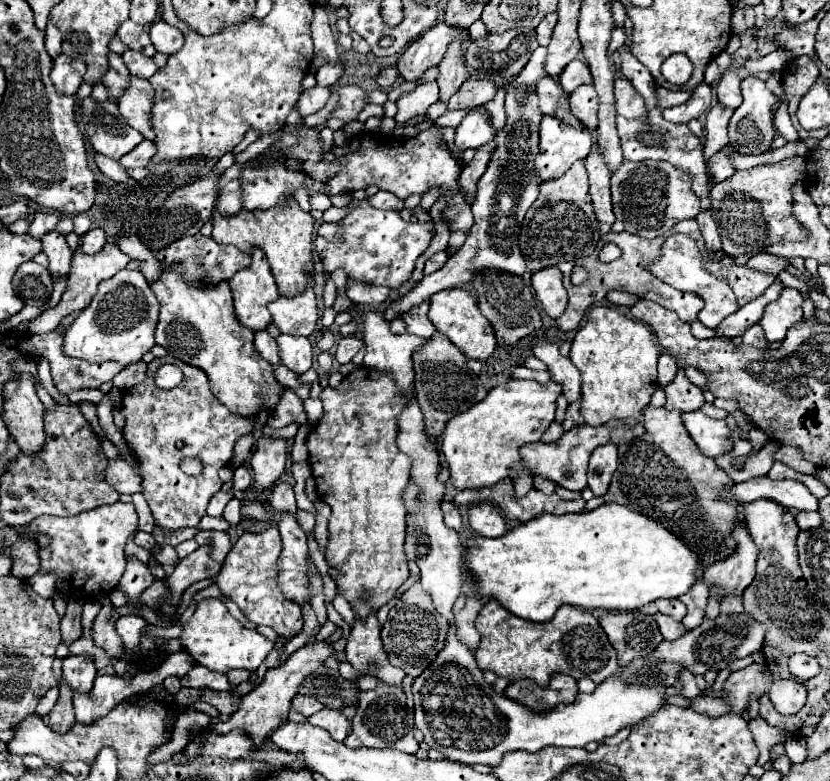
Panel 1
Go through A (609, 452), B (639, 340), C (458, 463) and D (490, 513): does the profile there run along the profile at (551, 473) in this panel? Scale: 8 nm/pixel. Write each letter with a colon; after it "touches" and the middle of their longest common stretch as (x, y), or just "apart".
A: touches (590, 456)
B: touches (604, 422)
C: touches (521, 445)
D: apart

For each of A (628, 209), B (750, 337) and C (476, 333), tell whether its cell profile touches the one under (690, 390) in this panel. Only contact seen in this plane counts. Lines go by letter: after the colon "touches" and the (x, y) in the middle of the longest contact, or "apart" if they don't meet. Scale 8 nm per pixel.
A: apart
B: apart
C: apart

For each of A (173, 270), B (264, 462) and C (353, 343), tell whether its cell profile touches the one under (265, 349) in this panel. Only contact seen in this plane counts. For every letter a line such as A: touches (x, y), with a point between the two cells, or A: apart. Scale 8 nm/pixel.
A: touches (259, 353)
B: apart
C: apart

